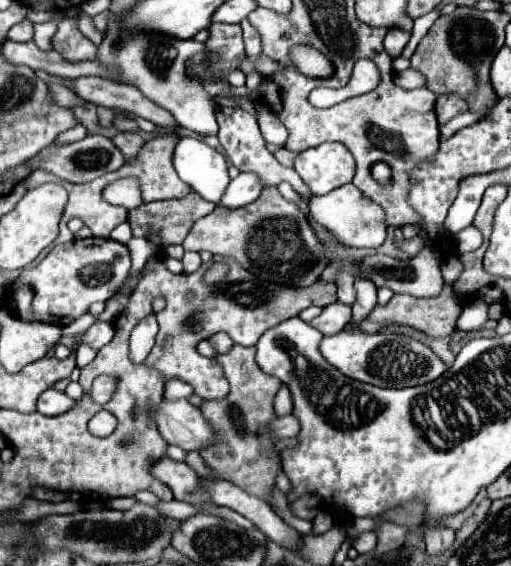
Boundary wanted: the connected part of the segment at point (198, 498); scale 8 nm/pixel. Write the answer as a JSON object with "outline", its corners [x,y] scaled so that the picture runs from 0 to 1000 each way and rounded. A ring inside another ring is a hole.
{"outline":[[[317,809],[294,823],[294,834],[301,845],[309,845],[341,869],[344,883],[372,887],[372,890],[411,887],[407,873],[391,862],[391,845],[360,816]]]}

